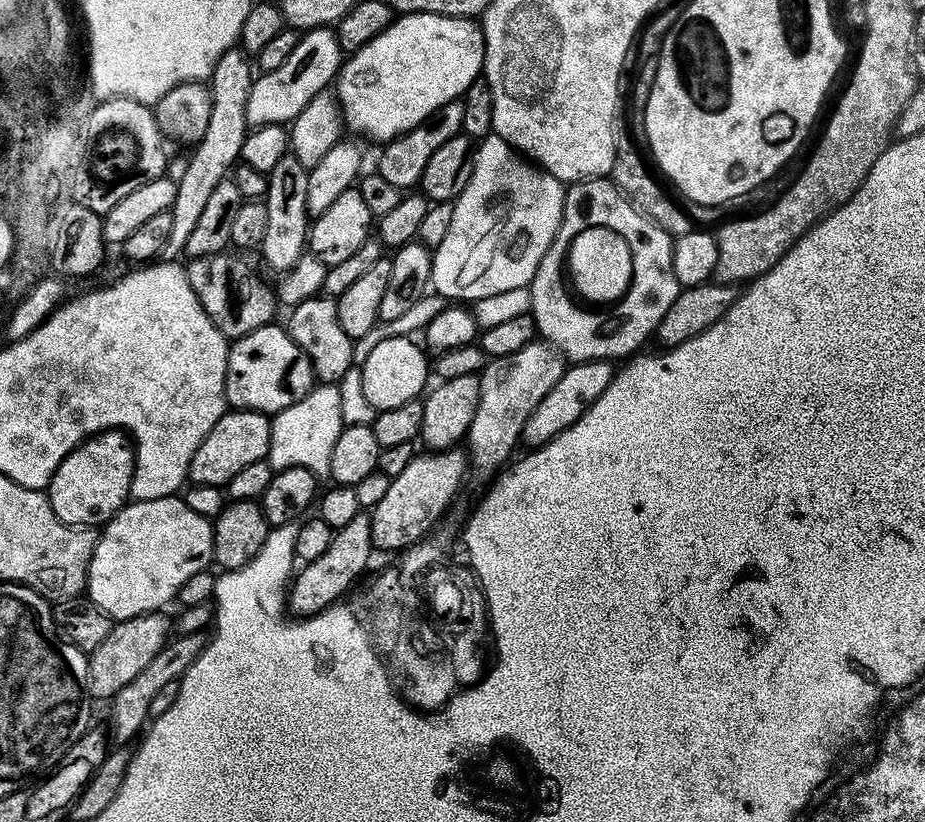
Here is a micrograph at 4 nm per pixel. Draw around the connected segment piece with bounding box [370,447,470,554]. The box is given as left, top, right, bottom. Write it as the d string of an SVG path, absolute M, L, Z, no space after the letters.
M459 447L450 448L447 452L425 451L417 454L402 470L402 474L390 479L390 490L370 510L372 522L370 532L372 534L372 547L384 552L403 553L414 544L429 535L428 532L448 512L448 507L456 500L460 492L460 483L464 475L469 475L470 461Z

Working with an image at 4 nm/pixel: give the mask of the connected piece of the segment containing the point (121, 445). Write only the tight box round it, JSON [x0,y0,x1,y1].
[46,428,136,526]

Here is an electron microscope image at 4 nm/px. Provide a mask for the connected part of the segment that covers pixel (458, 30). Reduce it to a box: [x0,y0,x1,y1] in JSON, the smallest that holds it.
[334,12,484,142]

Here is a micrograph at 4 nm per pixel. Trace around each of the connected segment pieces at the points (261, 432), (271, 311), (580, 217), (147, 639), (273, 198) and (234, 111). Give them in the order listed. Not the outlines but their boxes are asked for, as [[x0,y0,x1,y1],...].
[[188,410,272,486],[186,255,278,341],[530,179,681,362],[88,611,170,701],[262,154,310,274],[162,47,253,262]]

